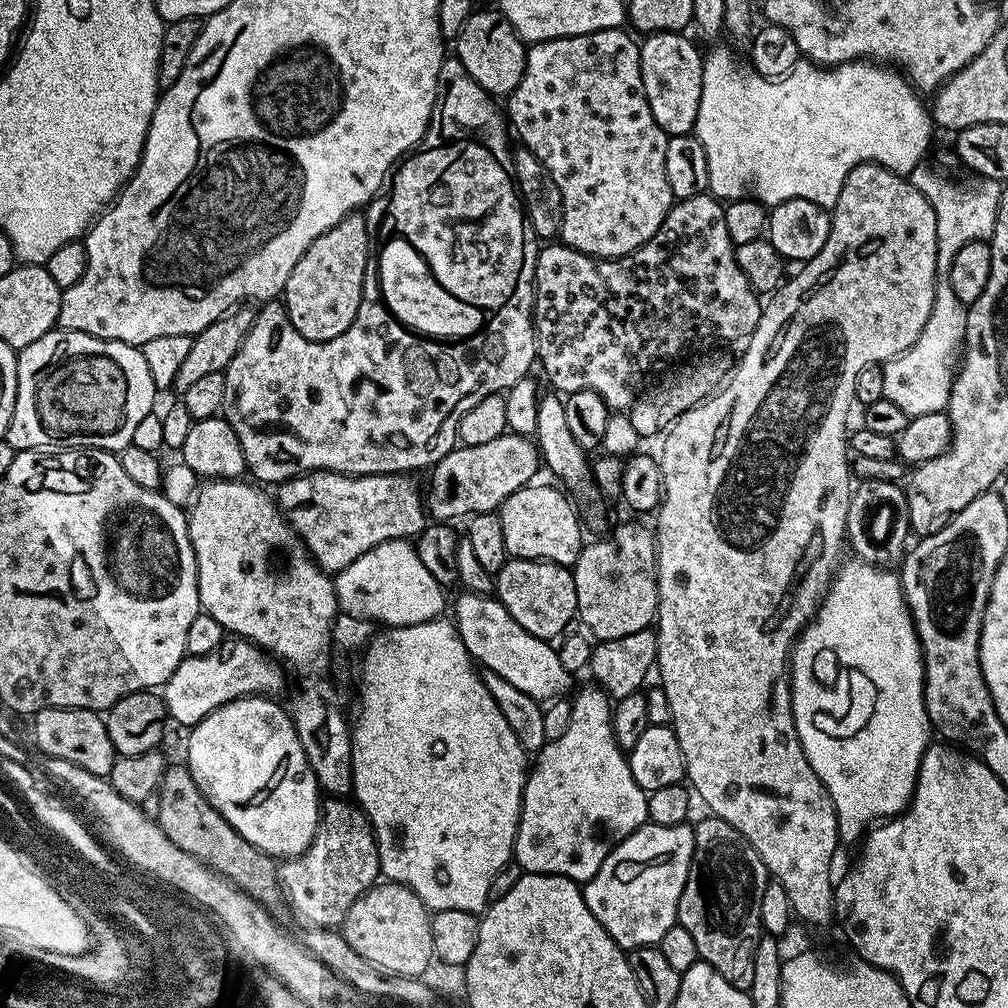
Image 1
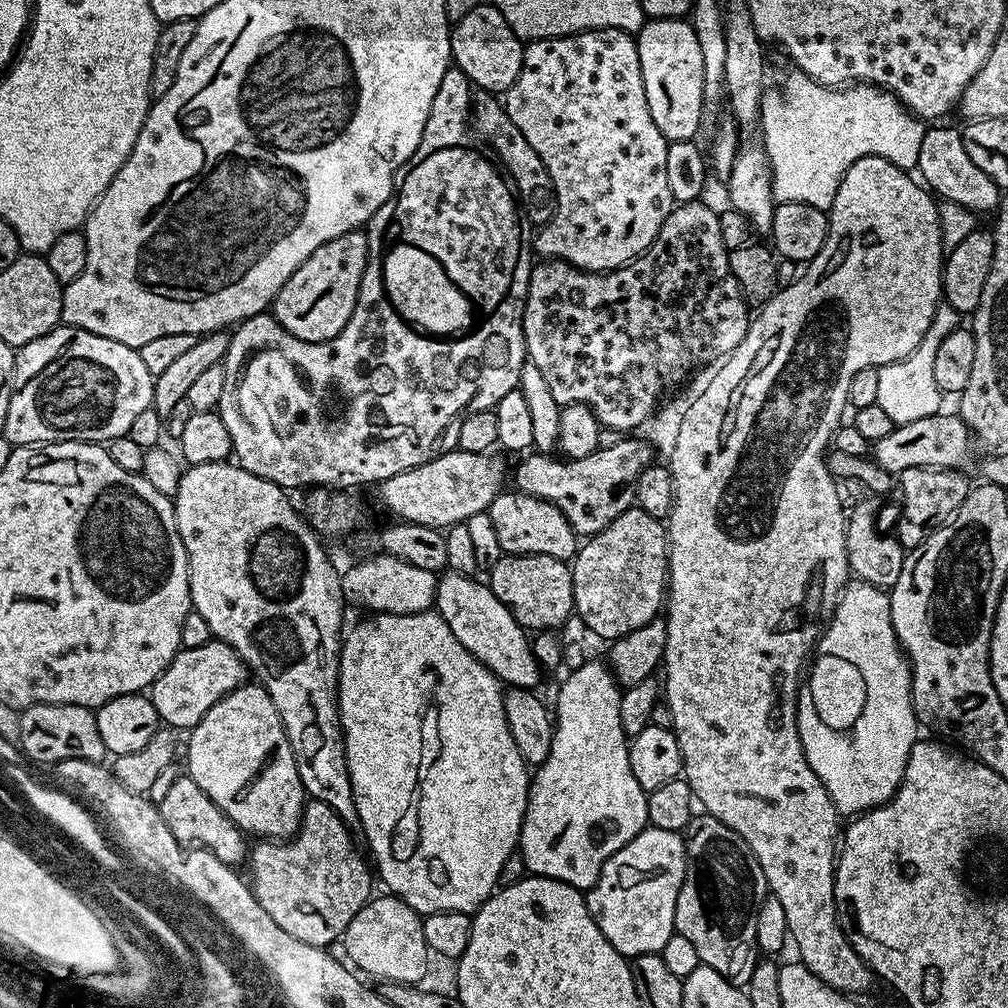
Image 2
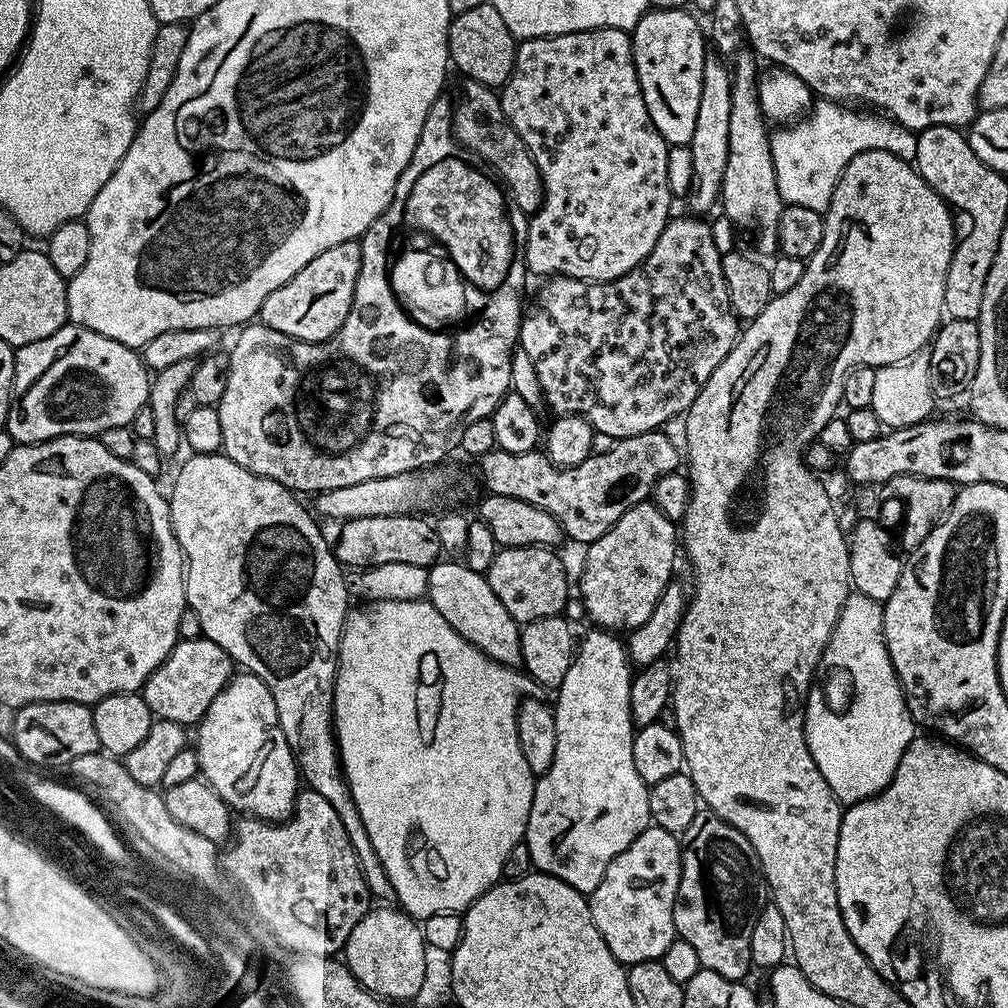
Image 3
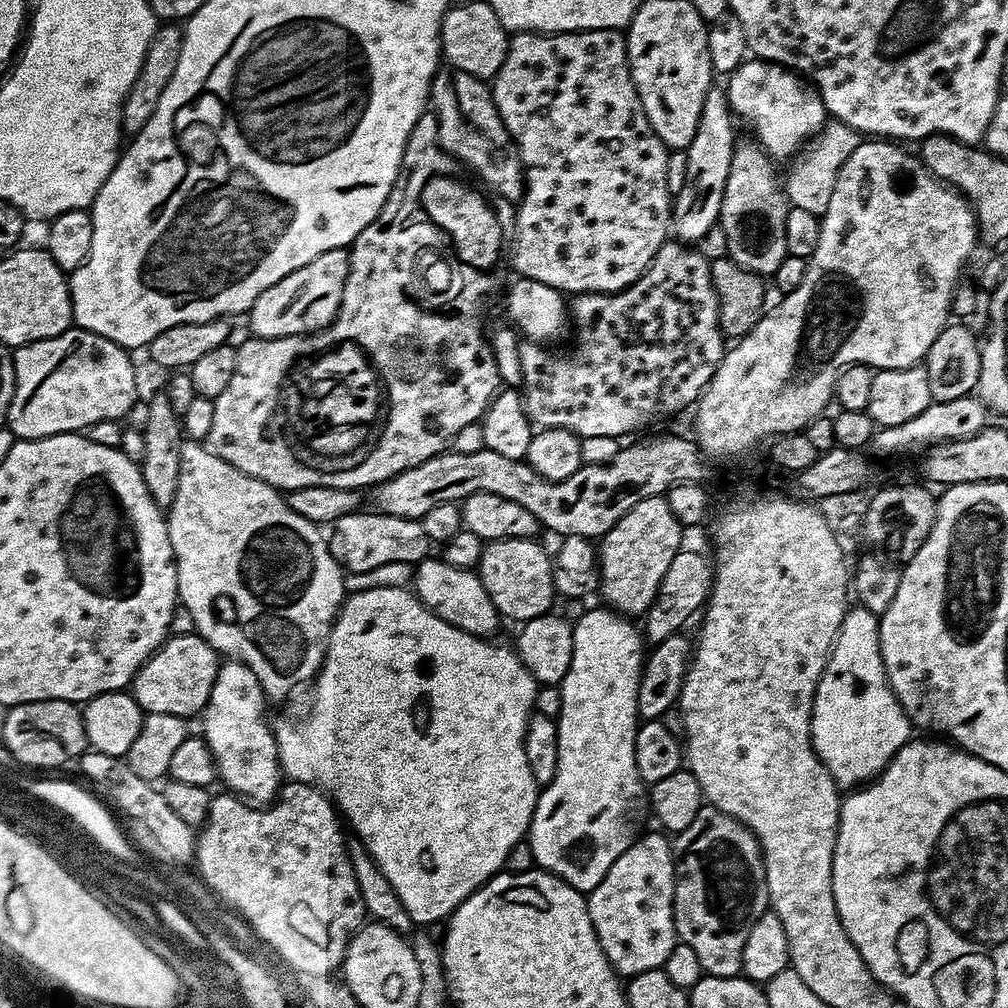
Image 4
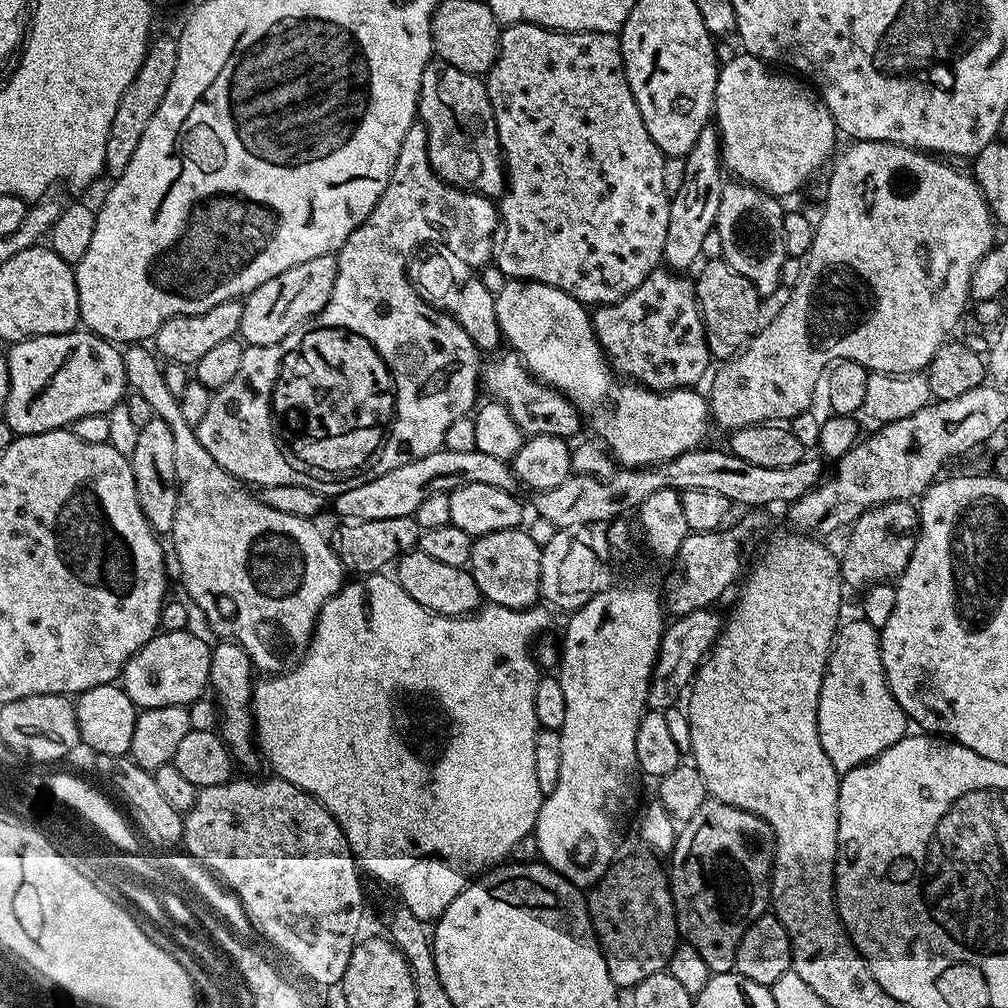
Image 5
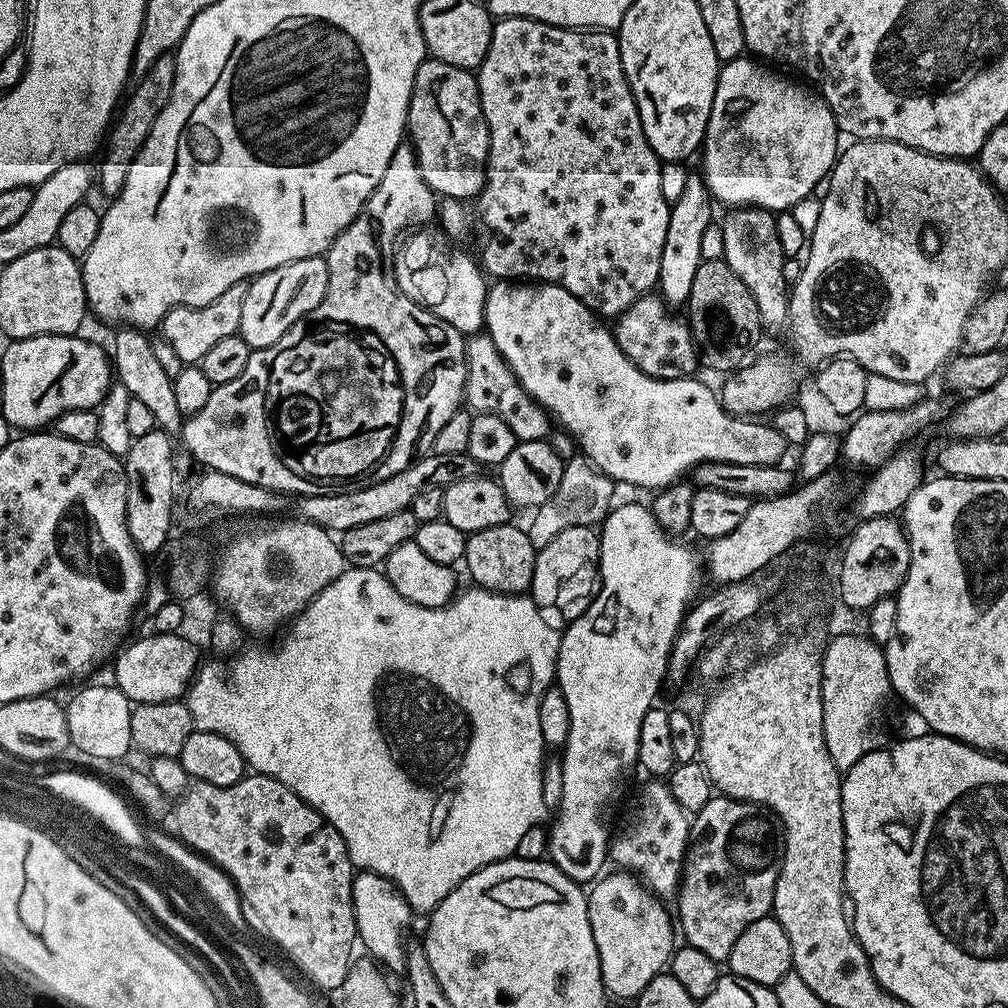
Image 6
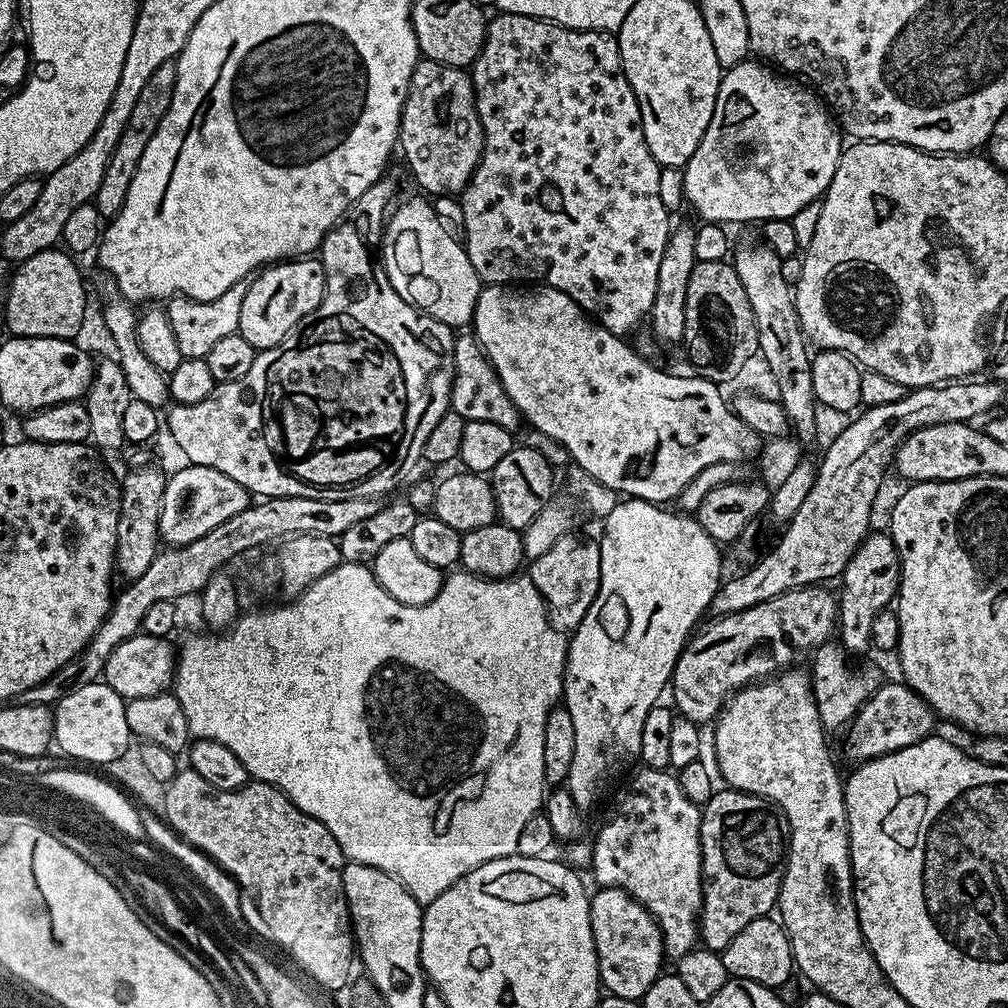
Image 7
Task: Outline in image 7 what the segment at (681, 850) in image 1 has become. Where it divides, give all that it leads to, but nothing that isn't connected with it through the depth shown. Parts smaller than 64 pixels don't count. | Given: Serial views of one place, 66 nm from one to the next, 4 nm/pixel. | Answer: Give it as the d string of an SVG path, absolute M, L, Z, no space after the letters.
M605 887L598 891L591 895L589 908L601 985L623 1000L643 1001L646 990L661 976L660 962L666 958L660 928L647 909L635 903L627 892Z

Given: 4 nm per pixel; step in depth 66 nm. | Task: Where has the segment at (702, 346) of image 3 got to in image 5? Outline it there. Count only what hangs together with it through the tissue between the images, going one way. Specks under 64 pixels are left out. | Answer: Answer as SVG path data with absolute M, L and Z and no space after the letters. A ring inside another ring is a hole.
M664 266L657 267L656 271L650 273L638 287L630 290L630 294L626 294L622 299L613 304L599 305L591 313L592 329L596 331L596 338L600 344L600 348L603 349L604 355L608 357L613 371L621 377L640 384L641 387L651 388L653 392L672 392L675 388L692 388L696 386L696 383L704 375L706 375L705 377L709 375L708 363L710 363L710 357L708 354L708 340L704 336L704 320L700 317L700 303L696 300L696 285L691 279L687 280L684 276L687 275L677 274L675 271L669 270ZM508 354L505 360L492 360L489 364L487 361L482 368L482 384L492 392L504 392L508 388L506 400L512 409L514 422L518 422L528 436L554 436L570 440L580 430L582 414L579 408L564 393L535 379L515 354Z

